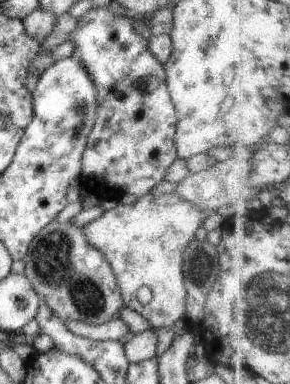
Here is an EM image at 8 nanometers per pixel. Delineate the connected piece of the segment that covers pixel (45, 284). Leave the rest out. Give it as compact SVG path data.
M54 218L32 239L23 260L24 275L30 280L34 291L64 323L84 321L90 325L100 325L119 318L121 309L125 307L106 256L88 244L82 228L74 227L70 221L59 223Z

